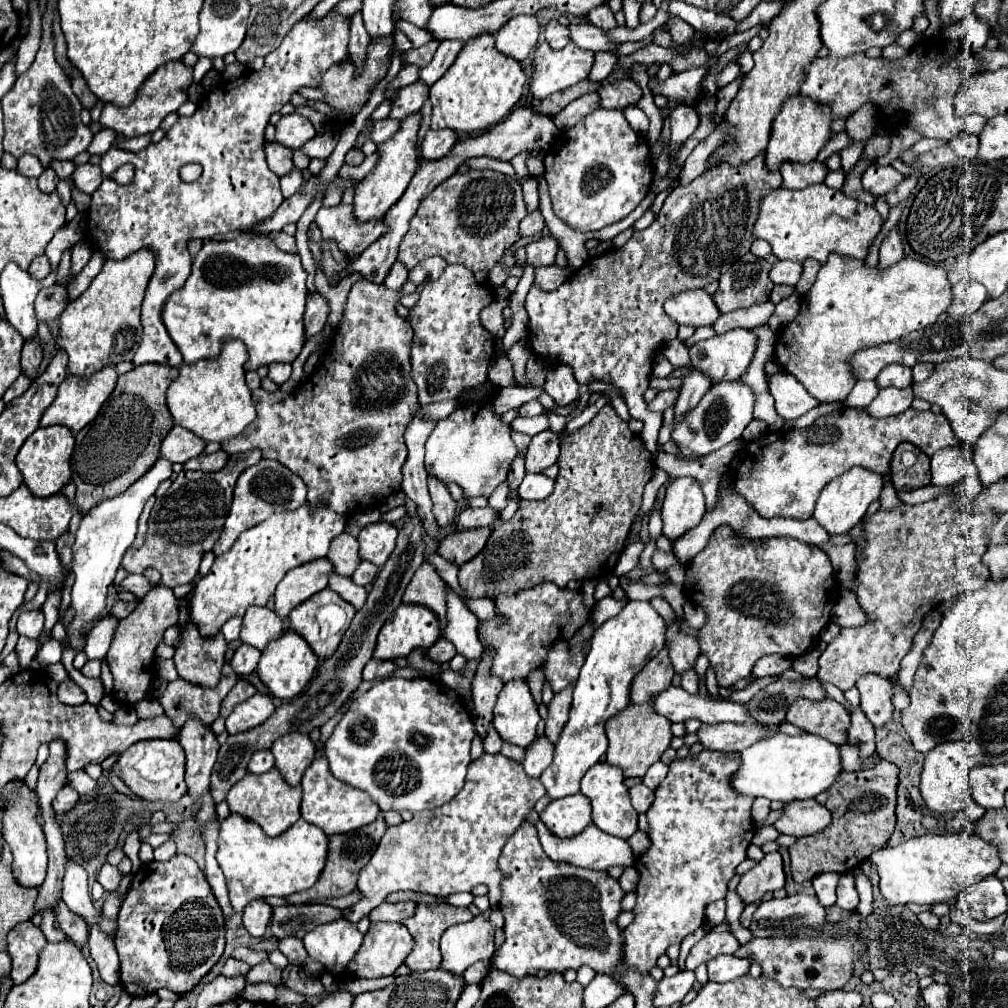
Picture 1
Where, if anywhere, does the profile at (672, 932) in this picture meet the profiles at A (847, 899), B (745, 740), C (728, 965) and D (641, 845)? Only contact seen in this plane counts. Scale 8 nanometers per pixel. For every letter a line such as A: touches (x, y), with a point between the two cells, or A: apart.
A: apart
B: touches (721, 751)
C: apart
D: touches (648, 847)

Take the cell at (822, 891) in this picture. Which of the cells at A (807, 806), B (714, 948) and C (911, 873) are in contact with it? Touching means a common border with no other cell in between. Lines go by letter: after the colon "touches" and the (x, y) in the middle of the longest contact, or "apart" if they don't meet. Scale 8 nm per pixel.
A: apart
B: apart
C: apart

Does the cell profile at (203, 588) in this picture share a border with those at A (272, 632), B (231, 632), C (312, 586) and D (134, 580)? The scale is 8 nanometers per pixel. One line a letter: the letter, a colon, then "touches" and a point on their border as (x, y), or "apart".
A: touches (253, 605)
B: touches (229, 619)
C: touches (296, 567)
D: apart

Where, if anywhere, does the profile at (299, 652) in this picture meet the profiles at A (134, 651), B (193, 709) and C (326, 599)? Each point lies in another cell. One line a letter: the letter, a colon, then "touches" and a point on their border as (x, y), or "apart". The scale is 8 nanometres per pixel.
A: apart
B: apart
C: touches (305, 641)

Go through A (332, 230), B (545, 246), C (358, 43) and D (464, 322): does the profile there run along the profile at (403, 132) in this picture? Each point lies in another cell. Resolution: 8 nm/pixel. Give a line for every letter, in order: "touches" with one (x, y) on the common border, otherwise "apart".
A: touches (363, 221)
B: apart
C: apart
D: apart

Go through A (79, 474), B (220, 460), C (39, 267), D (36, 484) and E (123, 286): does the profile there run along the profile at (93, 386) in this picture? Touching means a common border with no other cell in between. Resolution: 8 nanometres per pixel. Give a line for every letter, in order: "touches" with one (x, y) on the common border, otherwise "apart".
A: touches (101, 406)
B: apart
C: apart
D: touches (59, 425)
E: touches (92, 375)

